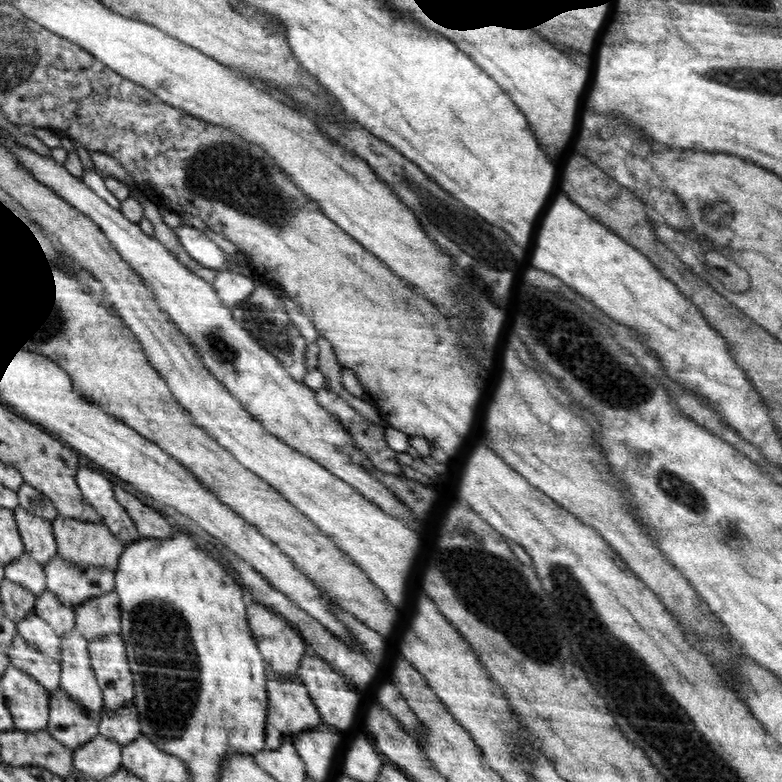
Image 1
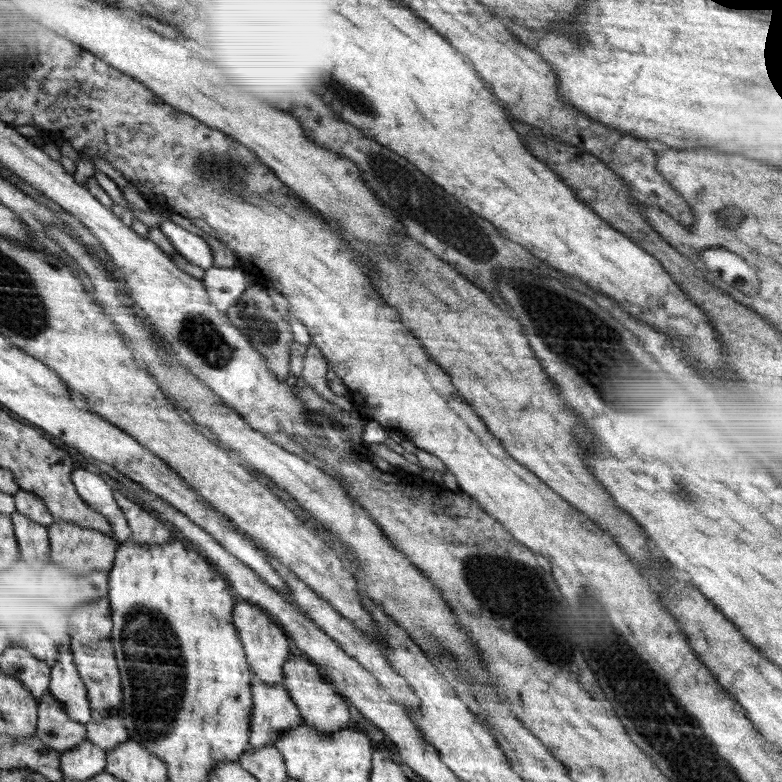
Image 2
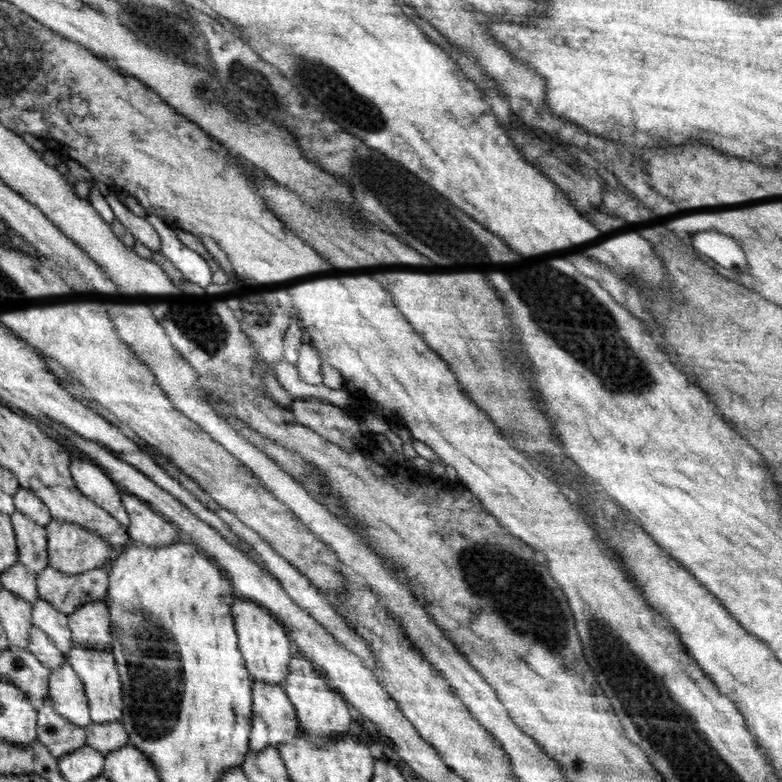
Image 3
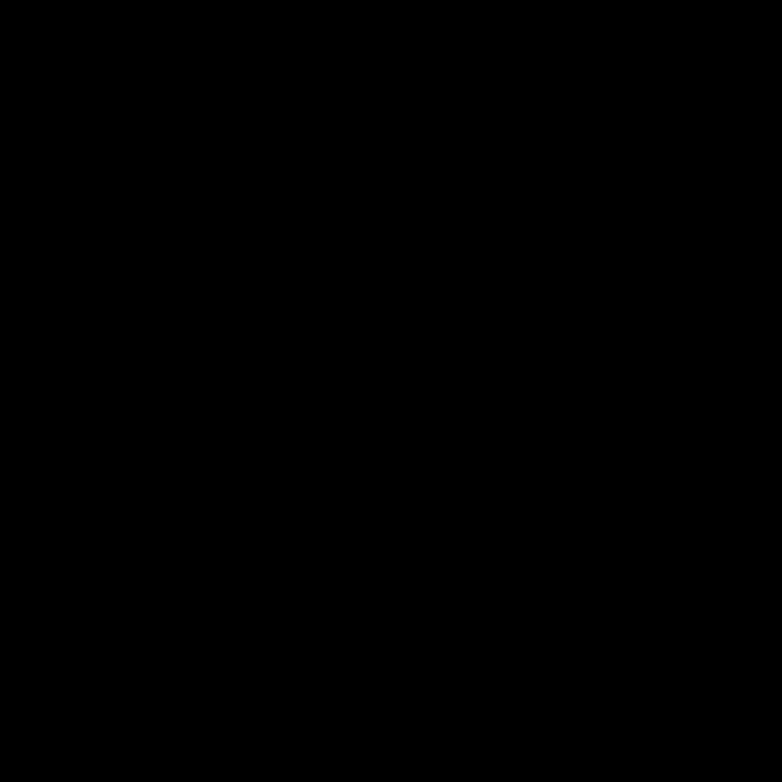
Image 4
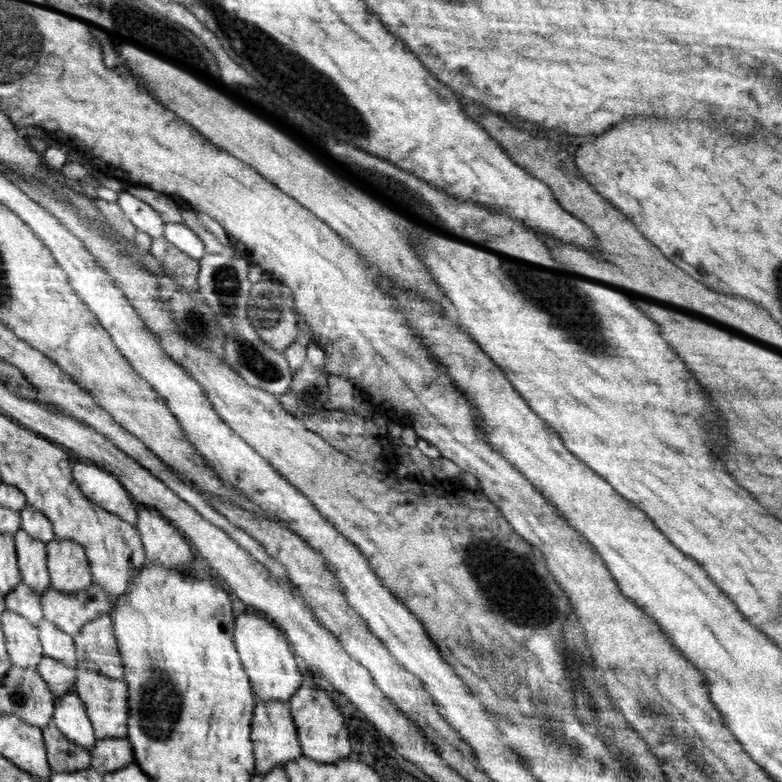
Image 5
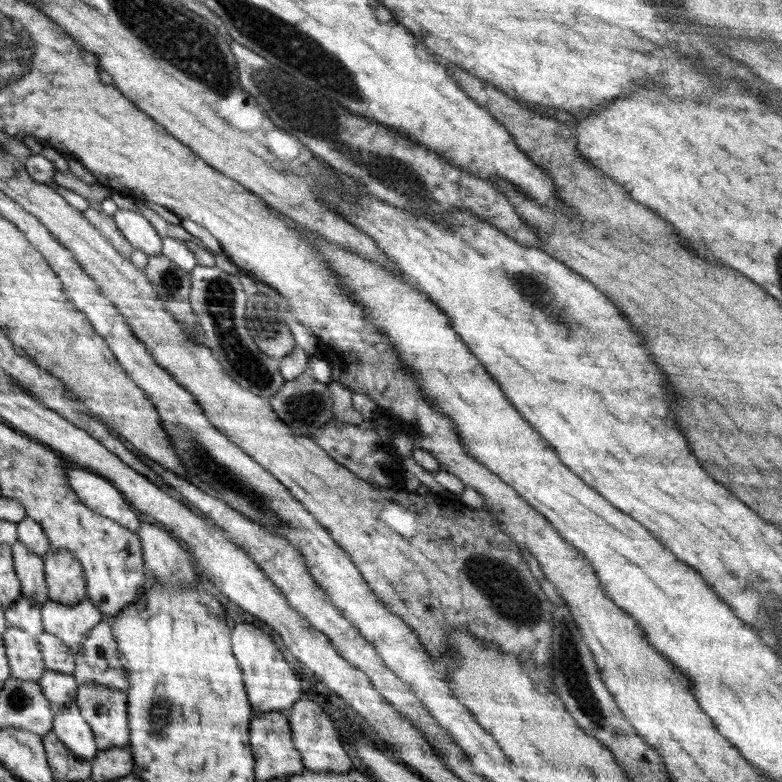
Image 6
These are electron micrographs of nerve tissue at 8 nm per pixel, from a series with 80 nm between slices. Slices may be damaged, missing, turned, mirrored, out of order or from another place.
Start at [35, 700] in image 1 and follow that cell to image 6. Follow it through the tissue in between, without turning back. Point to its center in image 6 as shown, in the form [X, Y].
[23, 751]

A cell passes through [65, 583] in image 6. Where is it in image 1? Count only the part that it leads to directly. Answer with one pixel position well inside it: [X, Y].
[89, 545]

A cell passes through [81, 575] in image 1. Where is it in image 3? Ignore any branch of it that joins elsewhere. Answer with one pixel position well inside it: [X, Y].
[66, 593]

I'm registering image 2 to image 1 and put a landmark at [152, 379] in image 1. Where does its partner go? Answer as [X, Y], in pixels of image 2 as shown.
[145, 376]

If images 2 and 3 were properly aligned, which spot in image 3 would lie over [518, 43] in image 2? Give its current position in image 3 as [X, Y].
[519, 51]

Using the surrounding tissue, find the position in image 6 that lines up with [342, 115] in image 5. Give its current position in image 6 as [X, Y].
[352, 94]

